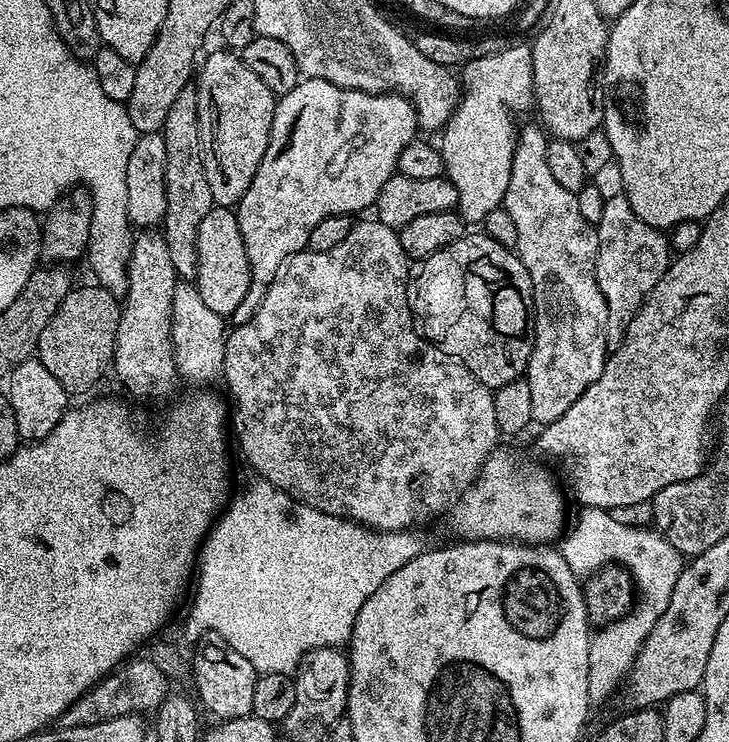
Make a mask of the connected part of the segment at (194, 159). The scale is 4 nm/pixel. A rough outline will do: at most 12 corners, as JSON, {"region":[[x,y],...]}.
{"region":[[195,91],[174,98],[162,233],[177,277],[198,270],[214,207]]}

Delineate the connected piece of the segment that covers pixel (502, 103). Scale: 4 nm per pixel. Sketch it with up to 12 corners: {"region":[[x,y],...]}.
{"region":[[527,43],[463,65],[439,133],[465,225],[510,186],[534,104]]}

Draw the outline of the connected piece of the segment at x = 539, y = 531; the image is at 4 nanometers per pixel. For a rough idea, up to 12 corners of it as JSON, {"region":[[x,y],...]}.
{"region":[[503,446],[450,509],[461,541],[551,545],[564,496]]}

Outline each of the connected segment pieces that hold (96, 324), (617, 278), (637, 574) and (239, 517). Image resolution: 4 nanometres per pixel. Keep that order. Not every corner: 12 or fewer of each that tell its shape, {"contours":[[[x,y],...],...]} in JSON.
{"contours":[[[73,287],[36,347],[69,394],[116,349],[121,301]],[[622,194],[605,199],[596,281],[608,343],[666,274],[670,240]],[[581,507],[562,538],[587,578],[628,569],[638,593],[590,646],[590,698],[627,681],[686,560],[651,527]],[[259,478],[200,549],[188,632],[257,674],[352,638],[425,551]]]}

